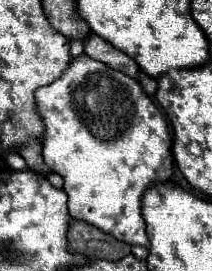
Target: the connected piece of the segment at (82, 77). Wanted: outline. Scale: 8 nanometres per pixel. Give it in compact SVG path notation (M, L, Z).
M88 55L72 59L62 77L46 87L40 87L36 91L36 103L38 113L46 125L42 155L46 165L64 179L70 217L100 227L124 243L142 245L148 249L150 245L146 237L146 223L142 217L144 191L162 181L170 183L174 175L170 151L172 137L162 111L142 91L138 81L106 67L100 61L90 59Z

